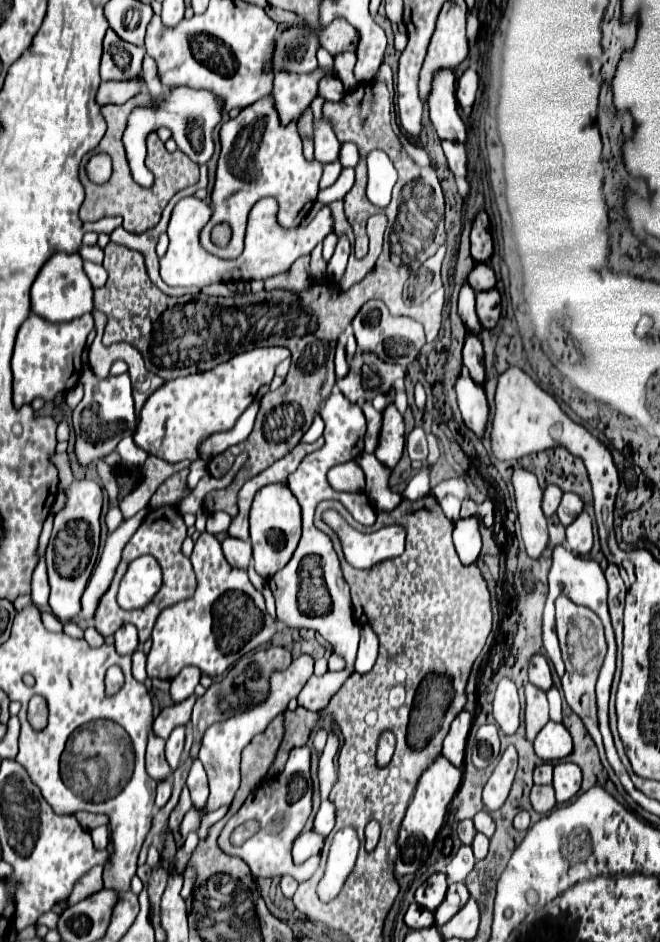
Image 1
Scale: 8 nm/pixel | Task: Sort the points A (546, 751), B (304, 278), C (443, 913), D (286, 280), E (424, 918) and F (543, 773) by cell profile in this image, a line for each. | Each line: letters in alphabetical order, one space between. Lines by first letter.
A
B D
C
E
F

